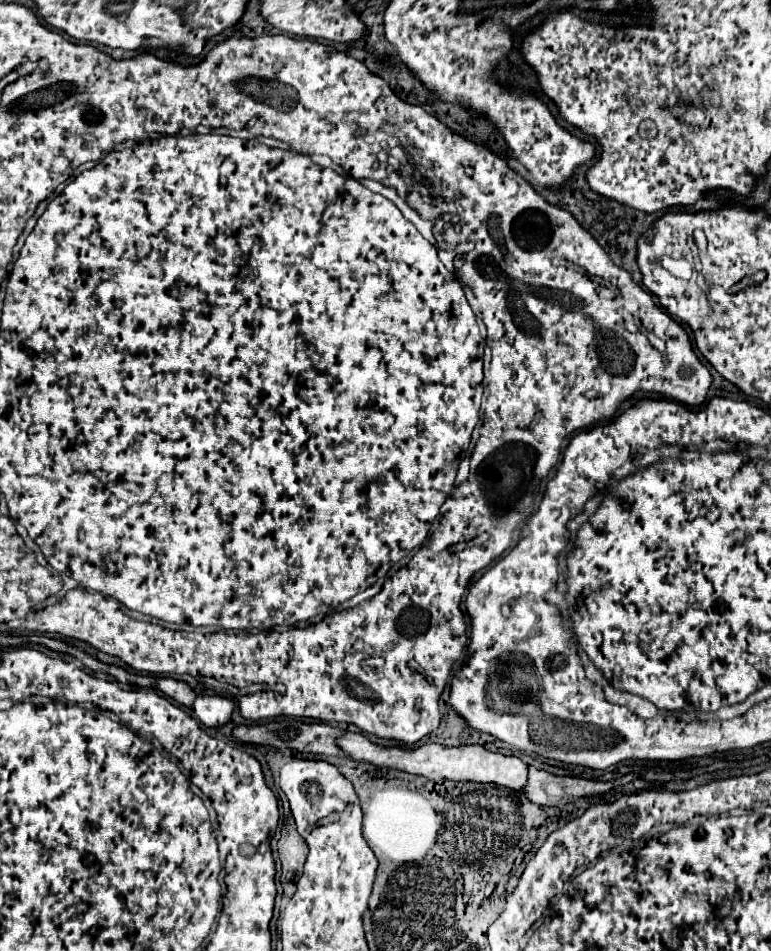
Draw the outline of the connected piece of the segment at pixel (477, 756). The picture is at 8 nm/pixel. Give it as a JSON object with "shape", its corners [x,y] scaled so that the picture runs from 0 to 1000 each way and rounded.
{"shape":[[[450,770],[437,778],[437,782],[455,793],[455,797],[466,801],[486,803],[489,808],[510,808],[541,816],[551,816],[556,820],[582,818],[582,820],[611,820],[611,822],[639,822],[645,826],[658,826],[665,831],[678,831],[684,820],[684,803],[671,795],[652,795],[645,791],[634,791],[624,782],[606,782],[606,784],[572,784],[572,782],[546,782],[546,784],[494,784],[481,780],[471,772]]]}

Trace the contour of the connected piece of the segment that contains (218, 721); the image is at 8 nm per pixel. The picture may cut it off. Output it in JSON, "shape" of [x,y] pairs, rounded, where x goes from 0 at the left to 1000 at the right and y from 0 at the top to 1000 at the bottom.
{"shape":[[[256,732],[250,740],[250,751],[261,757],[268,766],[289,763],[300,757],[300,751],[305,747],[305,738],[294,732]]]}

